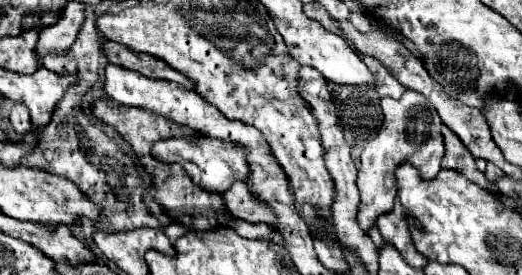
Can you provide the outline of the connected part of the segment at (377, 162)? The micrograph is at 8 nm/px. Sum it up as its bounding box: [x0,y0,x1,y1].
[358,91,444,233]

